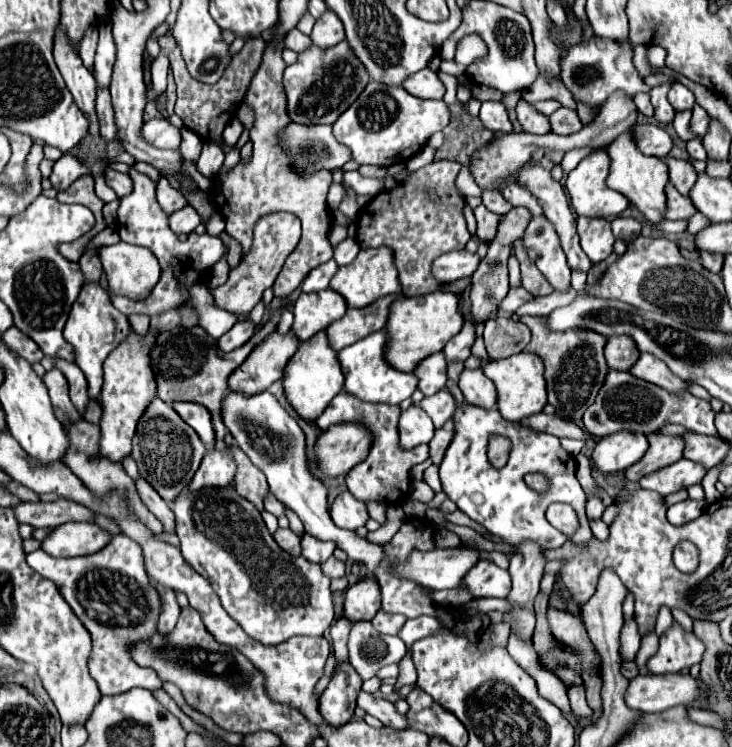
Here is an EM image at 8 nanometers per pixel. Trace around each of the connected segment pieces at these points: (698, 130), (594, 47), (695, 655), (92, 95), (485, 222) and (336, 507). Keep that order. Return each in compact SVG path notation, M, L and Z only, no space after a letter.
M694 105L690 129L692 129L696 135L706 135L706 133L708 133L708 127L710 127L710 117L708 117L708 113L706 113L700 105Z
M592 37L592 41L588 43L578 43L574 47L568 49L568 53L560 59L560 77L562 77L562 83L566 85L566 89L572 93L574 101L576 103L584 103L588 107L602 107L604 101L616 93L616 91L622 91L626 95L636 95L640 91L648 91L650 87L638 77L634 65L632 65L632 47L628 49L620 49L620 45L612 45L612 41L604 41L600 37Z
M674 623L662 637L658 651L648 659L646 667L650 673L680 673L702 661L704 645L694 633L686 633L678 623Z
M56 31L54 59L56 59L56 65L74 97L78 109L90 121L88 135L100 137L100 123L98 123L98 115L96 115L96 81L94 81L92 73L82 65L82 59L70 47L68 39L60 31Z
M478 205L474 209L474 215L476 215L476 221L478 221L478 229L476 229L476 237L480 241L486 241L490 243L496 233L498 233L498 225L500 225L500 215L488 211L484 205Z
M344 491L334 499L334 503L330 505L330 517L338 527L350 531L362 527L370 519L364 503L354 499L350 491Z

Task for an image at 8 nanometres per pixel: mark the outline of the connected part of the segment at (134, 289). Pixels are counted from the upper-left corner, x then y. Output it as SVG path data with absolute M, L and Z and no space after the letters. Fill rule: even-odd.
M120 241L116 245L100 247L98 257L110 289L128 299L148 297L160 277L160 265L146 247Z

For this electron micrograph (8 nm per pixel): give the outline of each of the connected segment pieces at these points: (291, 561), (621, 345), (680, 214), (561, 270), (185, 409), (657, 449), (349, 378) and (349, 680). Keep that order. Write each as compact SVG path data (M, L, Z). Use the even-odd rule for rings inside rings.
M204 489L204 493L180 493L174 507L176 515L176 535L180 539L180 549L184 559L204 577L208 577L212 589L222 601L222 607L230 613L234 621L256 641L266 645L278 645L294 635L322 637L324 631L334 621L334 605L330 591L330 577L326 577L320 565L304 561L304 557L292 557L282 551L272 535L268 533L260 513L248 501L244 501L236 491L224 489Z
M630 335L608 337L604 353L610 369L624 369L624 371L628 371L636 363L636 357L640 355Z
M672 183L666 185L666 197L668 197L666 213L664 213L666 219L688 219L696 213L696 207L692 205L692 201L680 195Z
M534 217L522 239L528 255L538 265L548 283L556 291L566 293L570 289L570 269L552 223L546 217Z
M174 403L172 407L200 435L200 439L202 439L202 443L206 447L206 453L212 453L216 433L214 433L210 411L204 405L198 405L198 403Z
M650 433L648 443L648 453L624 473L630 481L636 481L636 477L642 477L644 473L652 473L652 469L662 469L664 465L672 465L682 459L684 439L680 435Z
M386 329L374 331L368 337L348 345L338 353L346 383L344 389L352 395L356 395L362 401L374 401L374 403L388 403L388 405L400 405L404 399L408 399L416 387L418 387L418 377L414 373L402 373L394 369L386 361L386 345L388 345L388 333Z
M338 665L336 673L320 697L320 715L326 725L338 729L346 725L356 709L356 693L360 691L362 681L350 665Z

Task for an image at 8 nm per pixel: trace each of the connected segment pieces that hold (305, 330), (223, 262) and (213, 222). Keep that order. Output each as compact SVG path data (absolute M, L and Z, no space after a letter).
M330 287L316 293L300 293L294 303L292 331L300 341L306 341L318 331L326 329L332 321L344 317L346 309L348 305L344 297Z
M226 254L214 265L214 267L212 267L212 275L209 283L209 288L215 289L216 287L223 285L228 280L229 272L230 267L227 262Z
M216 213L208 223L206 223L206 231L208 235L220 235L224 231L224 219L220 213Z

